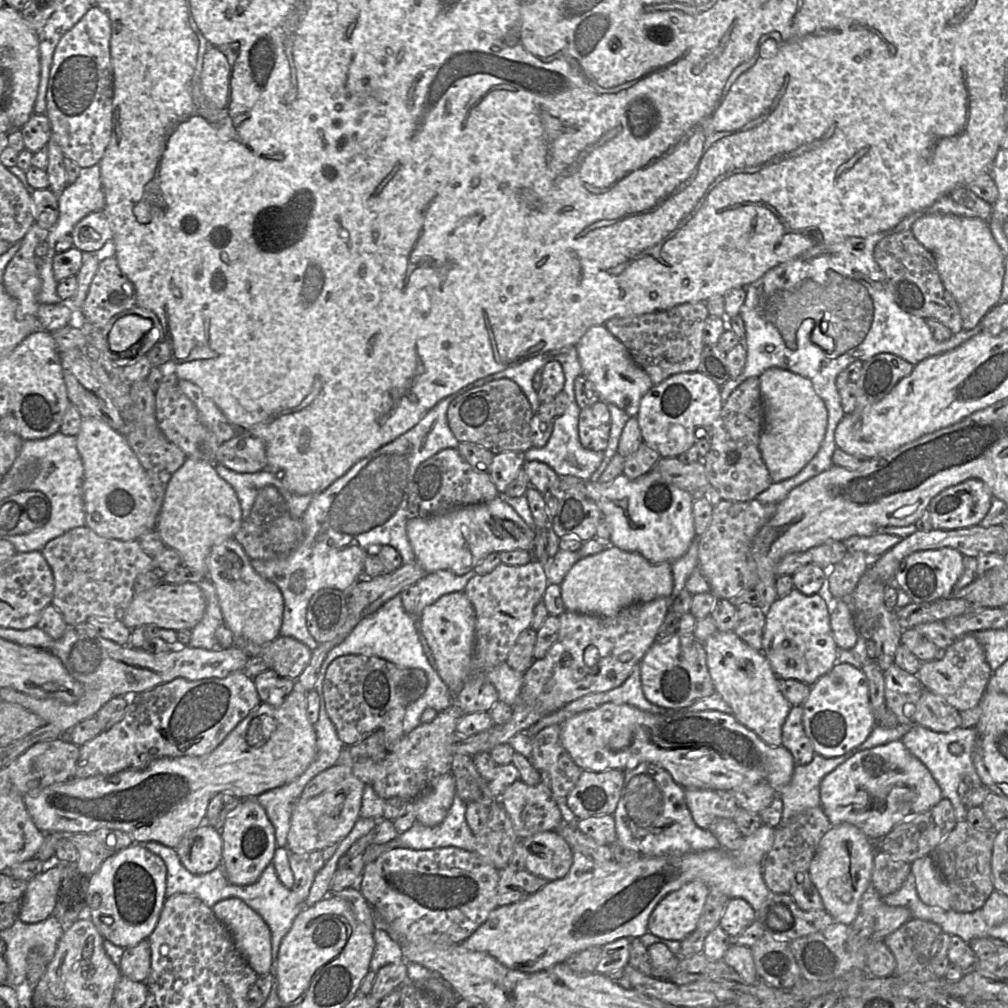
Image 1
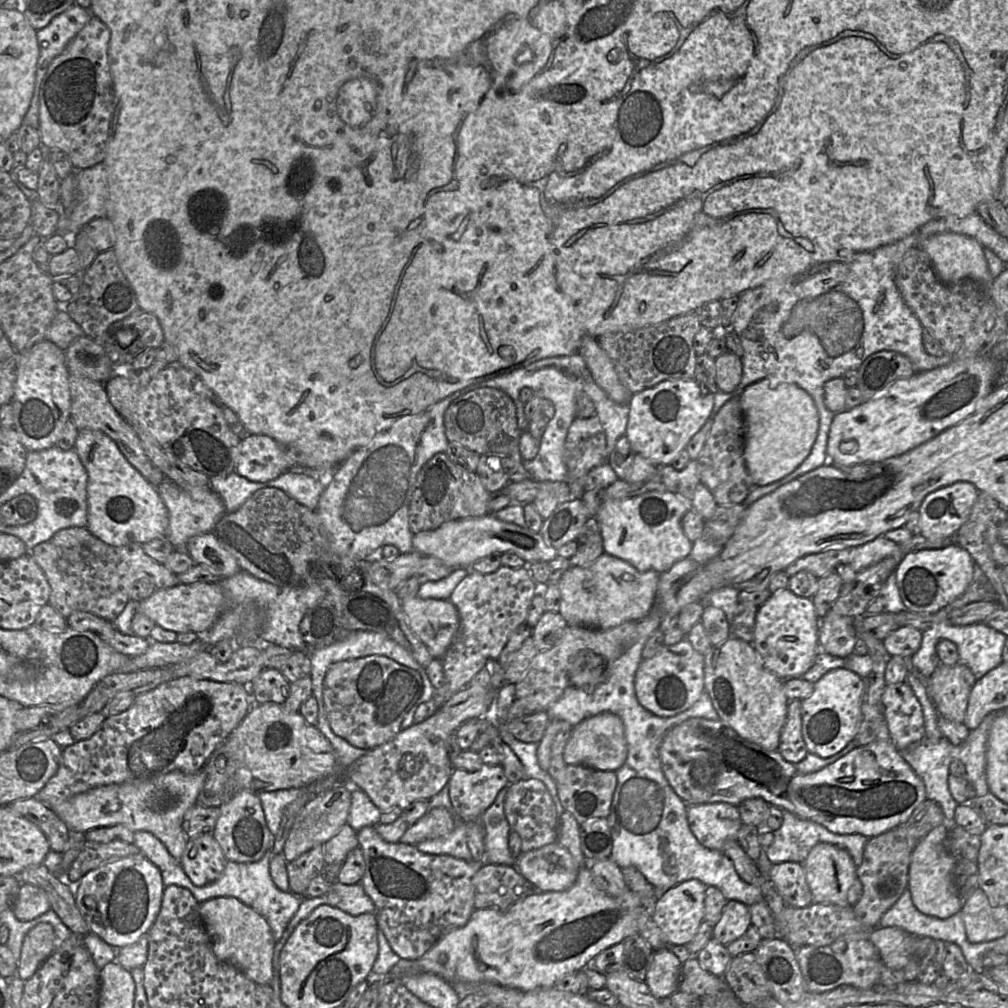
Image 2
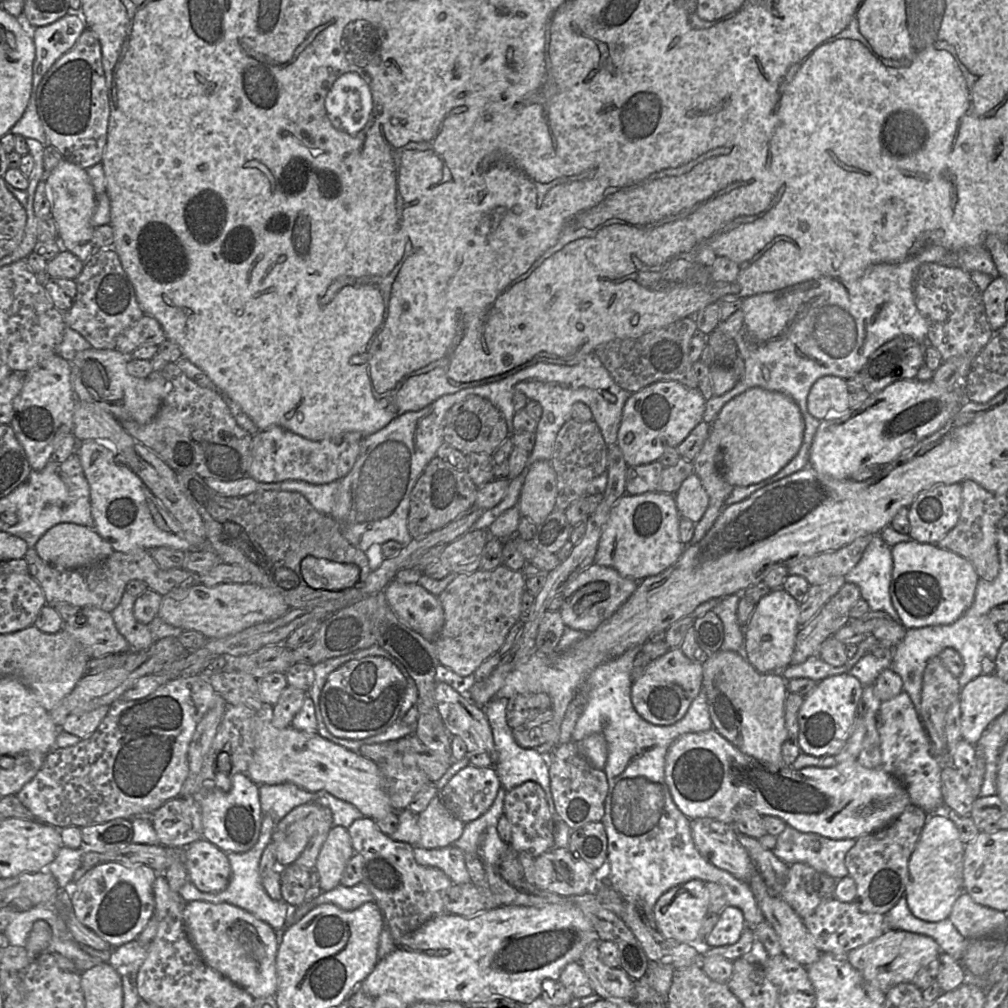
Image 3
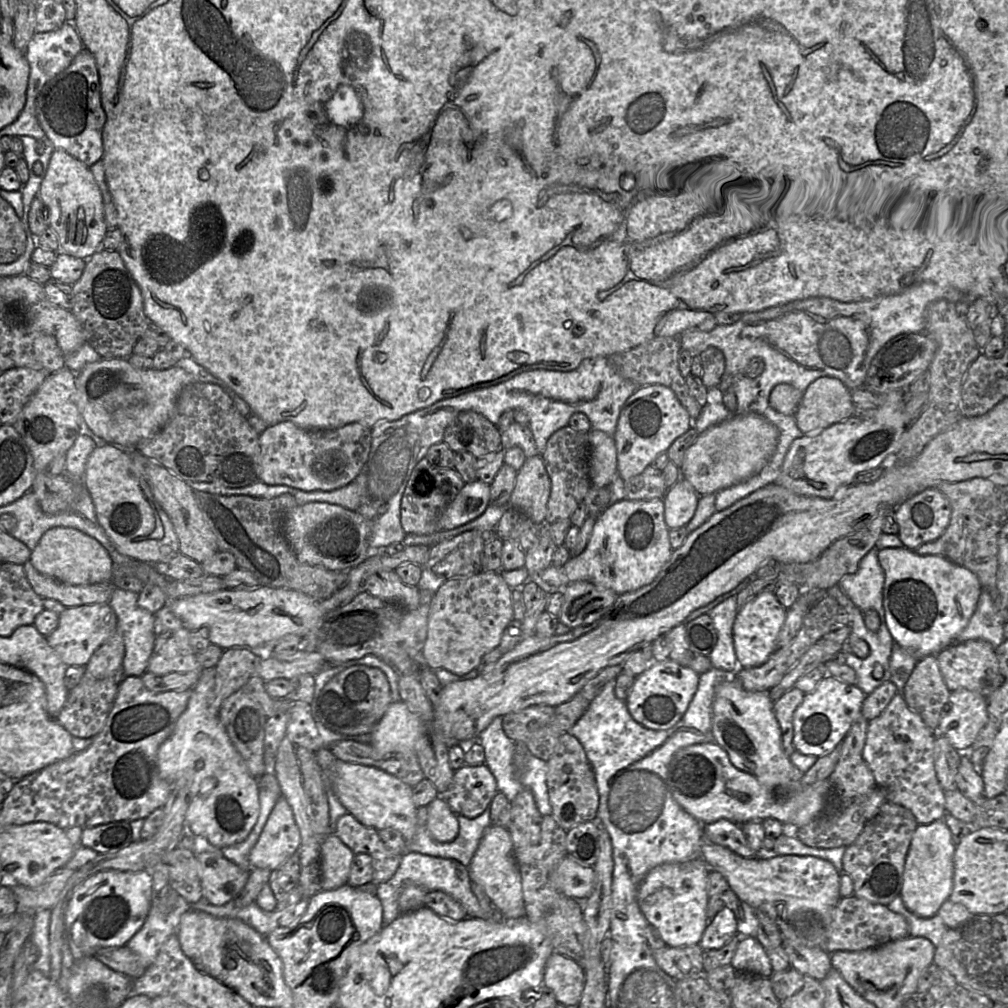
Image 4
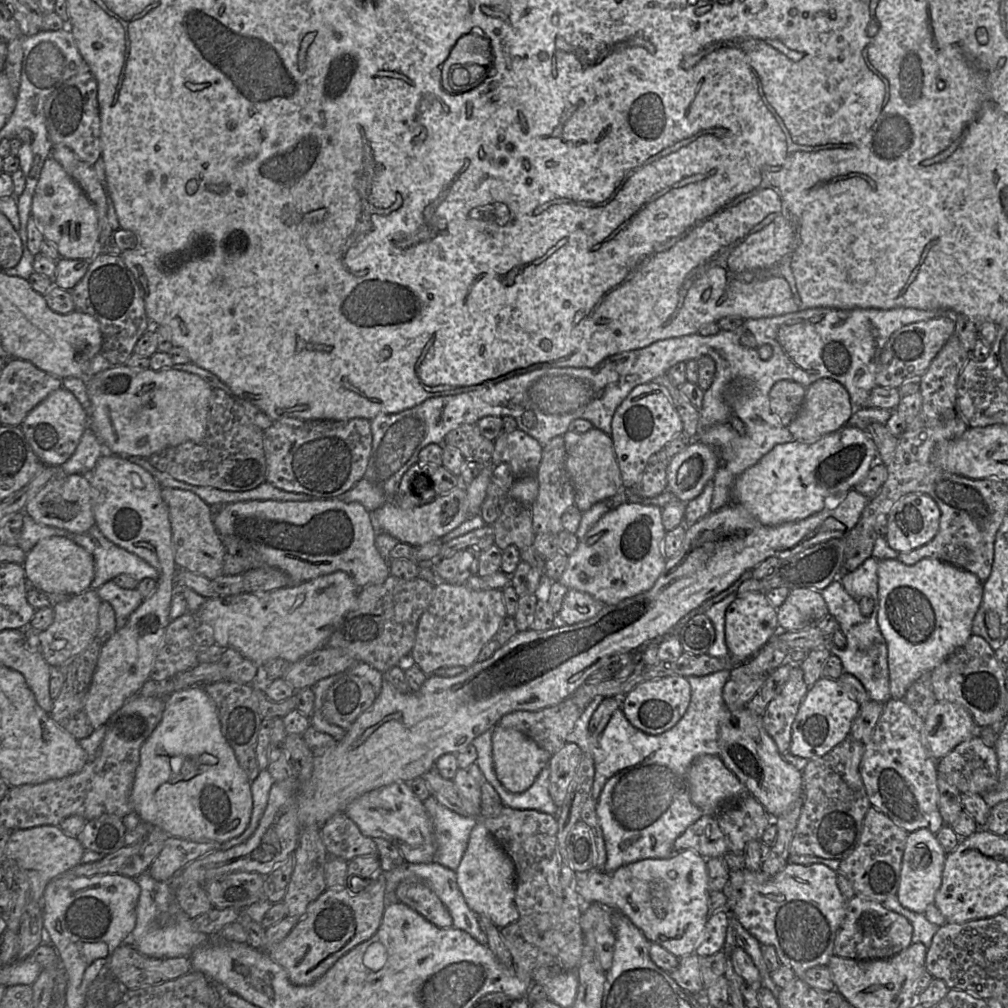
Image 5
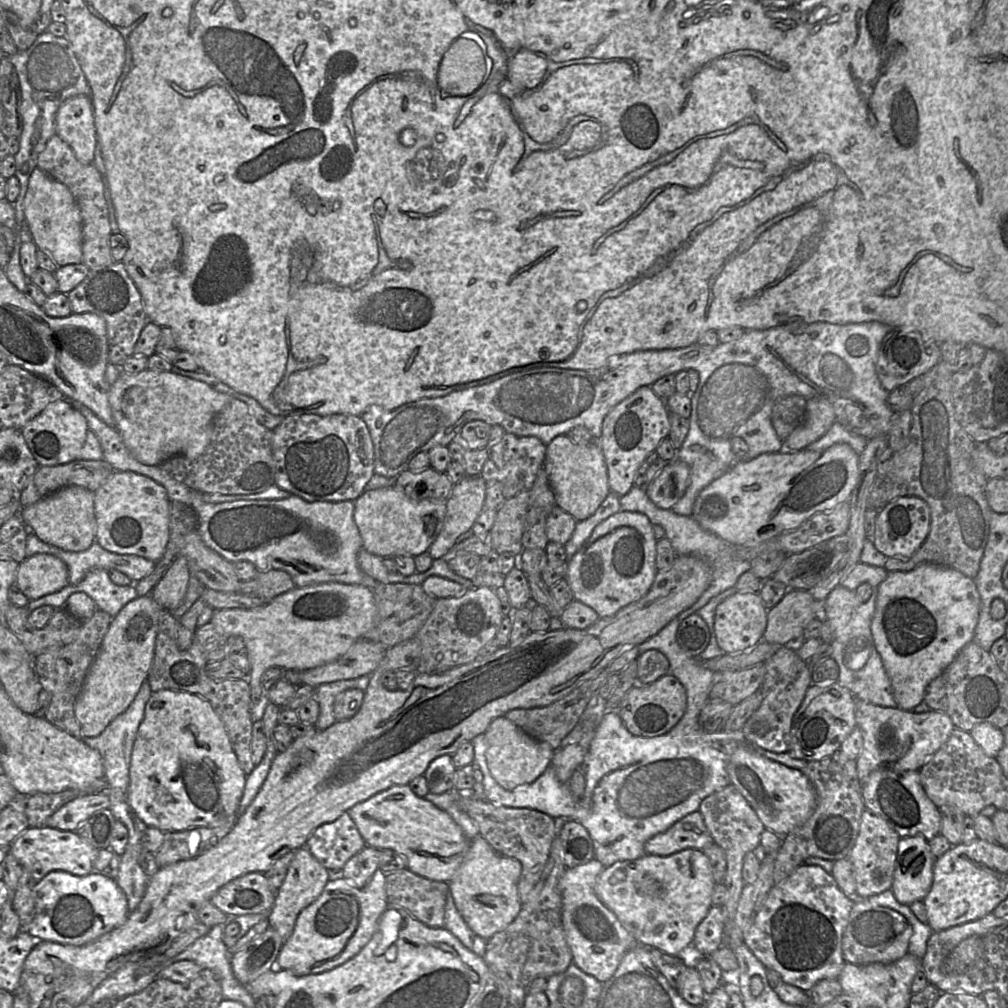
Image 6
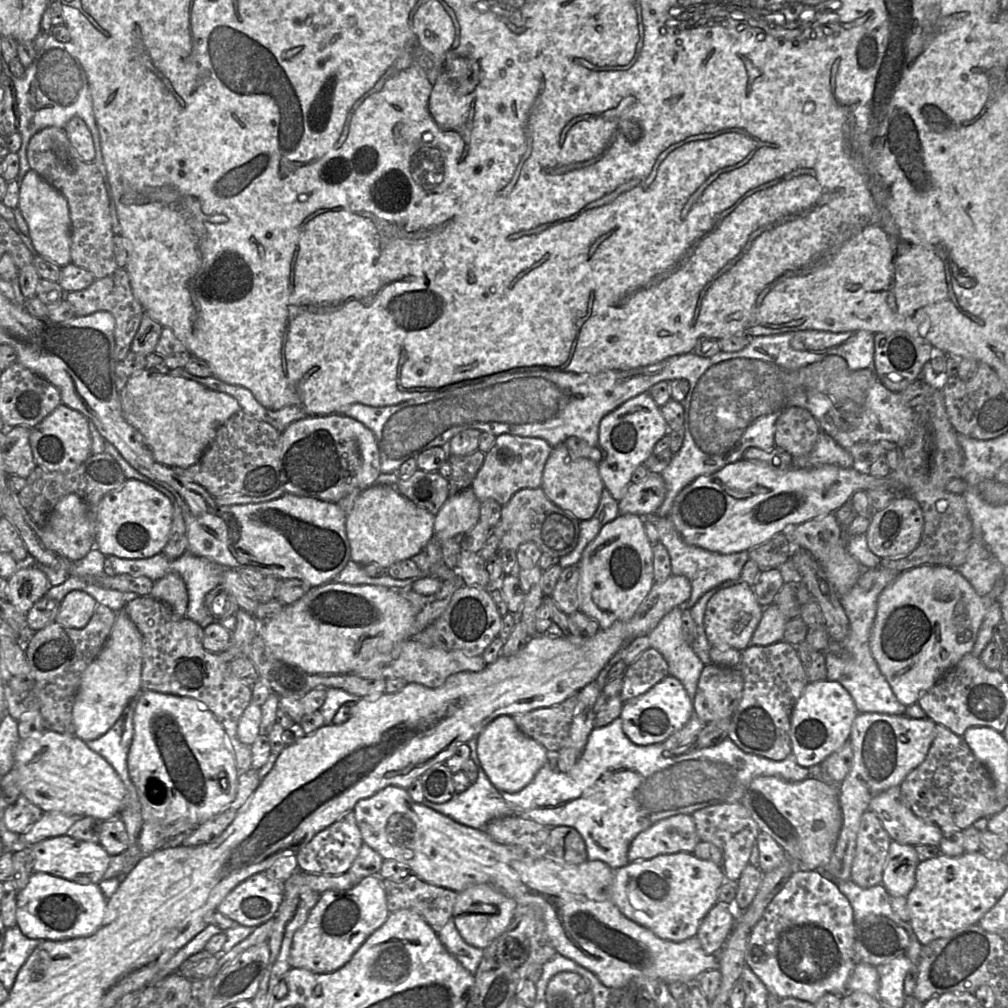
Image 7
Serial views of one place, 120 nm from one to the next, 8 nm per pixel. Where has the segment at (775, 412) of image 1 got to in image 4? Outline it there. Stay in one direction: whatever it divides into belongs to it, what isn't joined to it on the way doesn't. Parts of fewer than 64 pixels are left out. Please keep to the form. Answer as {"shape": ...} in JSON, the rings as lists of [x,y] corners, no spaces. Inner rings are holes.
{"shape":[[[756,413],[733,414],[698,436],[685,453],[681,478],[690,482],[699,496],[739,484],[762,470],[776,451],[778,440],[777,427],[765,417]]]}

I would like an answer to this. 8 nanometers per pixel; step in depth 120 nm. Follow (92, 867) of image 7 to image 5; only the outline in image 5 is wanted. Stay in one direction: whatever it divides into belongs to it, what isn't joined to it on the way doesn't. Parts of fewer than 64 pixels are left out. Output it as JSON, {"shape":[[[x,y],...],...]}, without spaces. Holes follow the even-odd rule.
{"shape":[[[42,825],[13,831],[5,847],[4,858],[19,865],[28,877],[31,895],[37,902],[42,902],[46,885],[79,865],[84,852],[85,848],[77,837],[68,835],[59,826]]]}

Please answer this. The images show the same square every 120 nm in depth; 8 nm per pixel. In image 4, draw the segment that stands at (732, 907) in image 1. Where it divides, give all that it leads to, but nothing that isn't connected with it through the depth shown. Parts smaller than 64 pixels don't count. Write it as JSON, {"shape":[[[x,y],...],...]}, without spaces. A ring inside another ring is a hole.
{"shape":[[[729,908],[721,909],[710,921],[699,942],[705,950],[719,949],[727,944],[737,934],[735,915]]]}

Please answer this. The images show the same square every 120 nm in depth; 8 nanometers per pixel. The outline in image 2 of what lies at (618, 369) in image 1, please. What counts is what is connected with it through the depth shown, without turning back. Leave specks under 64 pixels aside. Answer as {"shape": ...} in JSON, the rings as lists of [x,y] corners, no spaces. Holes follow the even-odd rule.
{"shape":[[[586,335],[581,341],[579,353],[583,356],[593,380],[607,396],[618,404],[629,404],[633,393],[619,380],[613,362],[600,347],[598,339]]]}

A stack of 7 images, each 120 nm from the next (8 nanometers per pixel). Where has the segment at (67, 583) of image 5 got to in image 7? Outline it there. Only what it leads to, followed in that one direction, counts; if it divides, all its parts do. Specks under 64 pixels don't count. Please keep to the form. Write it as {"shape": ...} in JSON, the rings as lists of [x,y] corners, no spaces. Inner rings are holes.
{"shape":[[[20,564],[7,580],[7,600],[5,601],[25,614],[51,588],[46,574],[37,564]]]}

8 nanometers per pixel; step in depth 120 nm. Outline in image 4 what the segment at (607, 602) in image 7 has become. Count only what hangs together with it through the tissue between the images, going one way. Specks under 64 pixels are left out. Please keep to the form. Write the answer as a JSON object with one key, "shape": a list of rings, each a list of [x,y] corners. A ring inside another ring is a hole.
{"shape":[[[623,499],[610,504],[597,518],[585,550],[562,566],[550,565],[539,577],[551,586],[566,588],[576,581],[587,581],[613,590],[618,595],[646,586],[657,577],[671,558],[673,549],[664,518],[664,500]]]}

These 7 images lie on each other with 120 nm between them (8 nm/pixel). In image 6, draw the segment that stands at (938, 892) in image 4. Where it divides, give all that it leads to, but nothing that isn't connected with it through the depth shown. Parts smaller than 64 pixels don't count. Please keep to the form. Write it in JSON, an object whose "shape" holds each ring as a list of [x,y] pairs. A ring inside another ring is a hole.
{"shape":[[[922,835],[901,838],[898,843],[891,891],[903,905],[923,901],[933,883],[936,857]]]}

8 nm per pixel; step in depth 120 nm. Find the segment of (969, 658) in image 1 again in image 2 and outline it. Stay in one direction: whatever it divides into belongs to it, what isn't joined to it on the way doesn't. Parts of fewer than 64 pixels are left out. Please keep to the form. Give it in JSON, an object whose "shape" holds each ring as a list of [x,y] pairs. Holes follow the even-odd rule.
{"shape":[[[939,664],[927,679],[928,693],[939,715],[963,723],[971,690],[977,679],[965,664]]]}

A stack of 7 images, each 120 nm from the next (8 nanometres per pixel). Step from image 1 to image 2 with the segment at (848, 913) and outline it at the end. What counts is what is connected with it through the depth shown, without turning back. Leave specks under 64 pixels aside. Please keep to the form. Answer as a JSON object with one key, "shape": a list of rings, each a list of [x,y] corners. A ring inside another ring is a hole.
{"shape":[[[819,842],[801,864],[814,902],[848,905],[847,894],[858,867],[845,849]]]}

